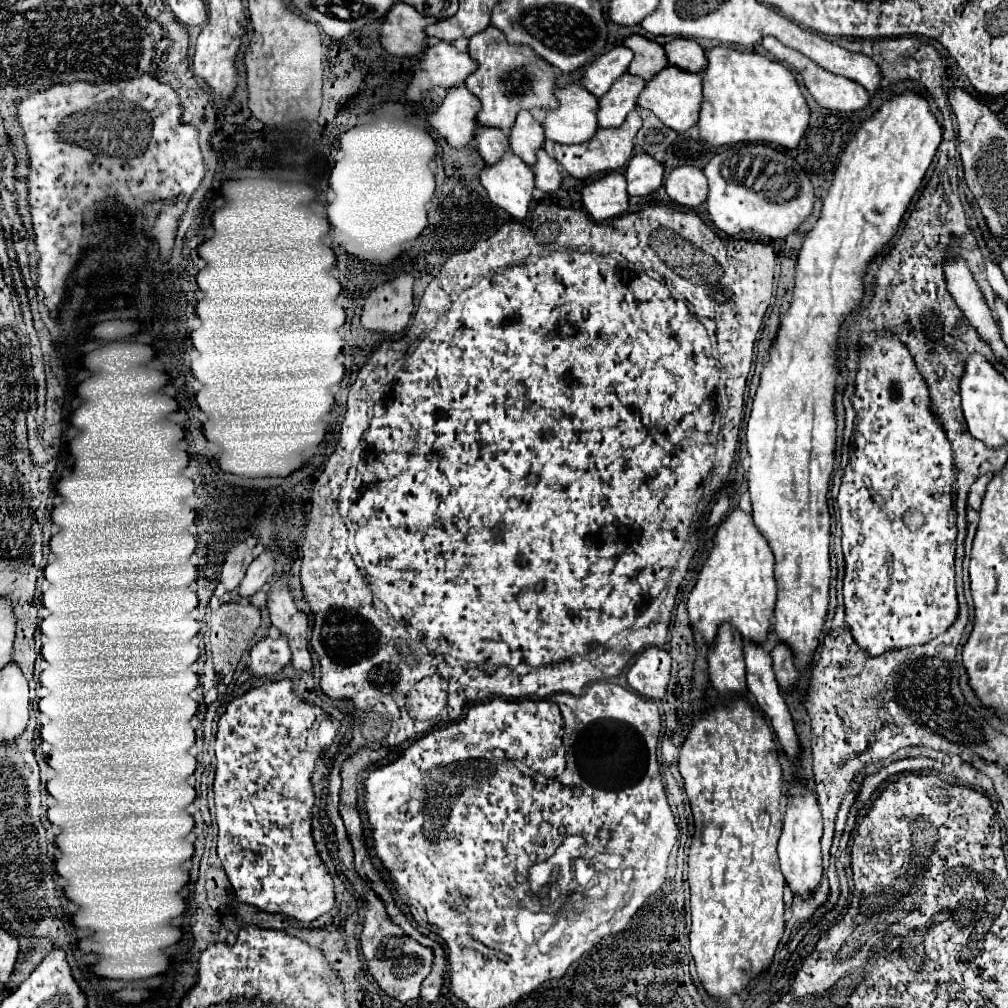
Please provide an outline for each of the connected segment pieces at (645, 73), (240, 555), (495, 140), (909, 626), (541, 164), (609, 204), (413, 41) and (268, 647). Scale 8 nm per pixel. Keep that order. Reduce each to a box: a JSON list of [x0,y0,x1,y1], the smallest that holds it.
[[624,35,668,81],[220,543,254,591],[474,127,508,165],[836,329,958,657],[532,149,562,193],[580,173,628,221],[380,1,434,57],[248,635,290,677]]

